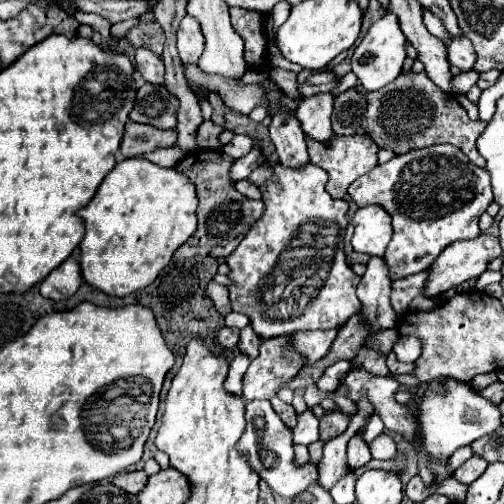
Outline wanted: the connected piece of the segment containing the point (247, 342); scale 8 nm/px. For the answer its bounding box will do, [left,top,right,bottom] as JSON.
[240,324,262,358]

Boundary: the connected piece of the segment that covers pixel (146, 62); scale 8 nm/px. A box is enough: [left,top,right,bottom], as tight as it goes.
[136,48,164,84]

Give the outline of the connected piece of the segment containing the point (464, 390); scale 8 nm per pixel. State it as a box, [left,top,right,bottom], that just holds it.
[416,380,502,458]

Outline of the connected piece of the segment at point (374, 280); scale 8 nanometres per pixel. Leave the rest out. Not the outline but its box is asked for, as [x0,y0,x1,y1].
[358,256,400,332]

